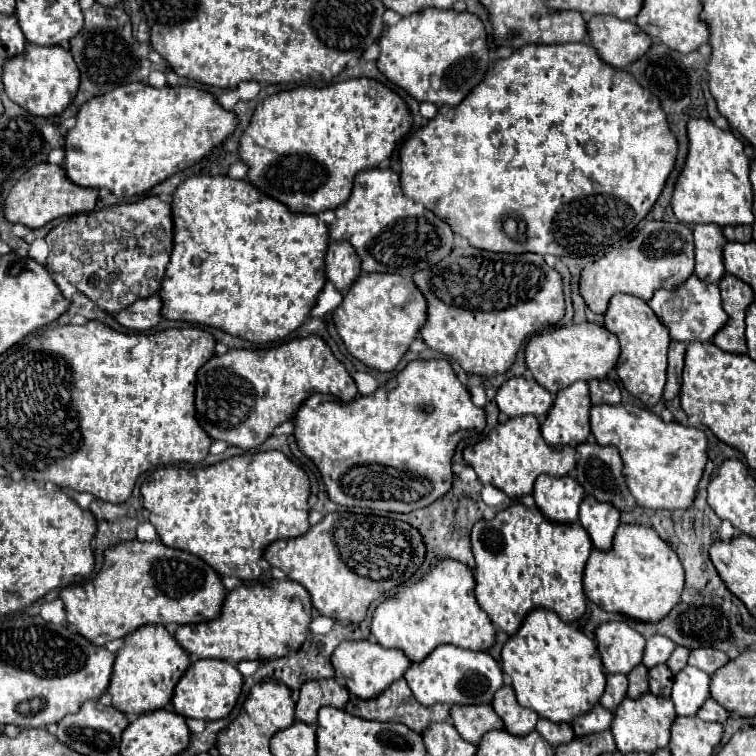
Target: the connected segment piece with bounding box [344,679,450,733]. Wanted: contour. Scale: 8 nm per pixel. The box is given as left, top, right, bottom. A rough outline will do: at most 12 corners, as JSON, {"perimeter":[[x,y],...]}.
{"perimeter":[[404,679],[378,699],[350,697],[350,715],[404,723],[422,733],[450,719],[450,705],[424,707]]}

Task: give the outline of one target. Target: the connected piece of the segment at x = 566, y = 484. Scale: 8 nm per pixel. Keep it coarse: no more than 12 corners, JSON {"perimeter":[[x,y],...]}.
{"perimeter":[[540,475],[532,497],[556,523],[578,521],[586,497],[566,477]]}

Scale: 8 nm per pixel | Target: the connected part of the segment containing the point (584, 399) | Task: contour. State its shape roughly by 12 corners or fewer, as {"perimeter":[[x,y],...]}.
{"perimeter":[[578,381],[558,393],[542,423],[548,445],[586,443],[590,389]]}

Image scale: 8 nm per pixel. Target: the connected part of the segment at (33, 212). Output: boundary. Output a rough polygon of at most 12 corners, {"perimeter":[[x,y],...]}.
{"perimeter":[[52,163],[32,167],[6,199],[6,219],[44,227],[90,213],[98,189]]}

